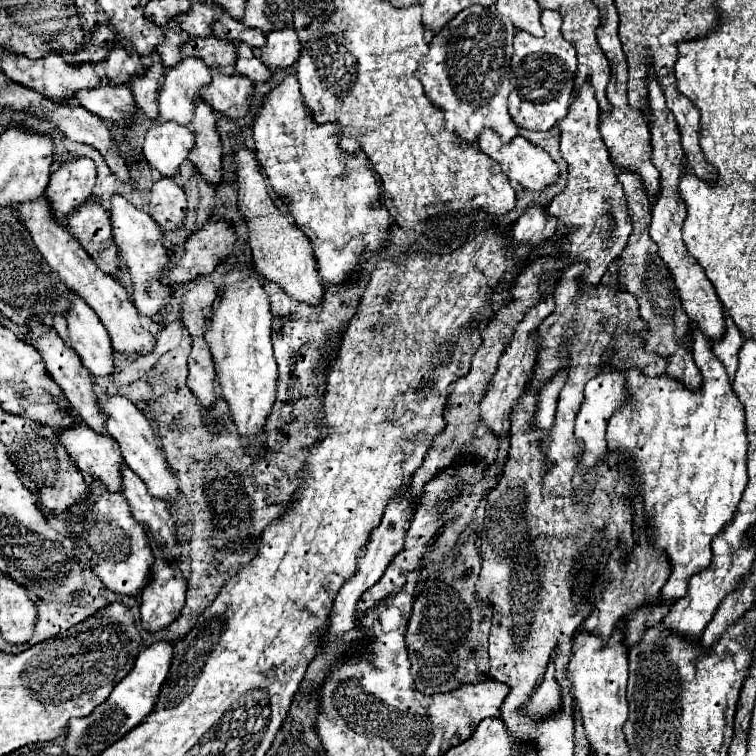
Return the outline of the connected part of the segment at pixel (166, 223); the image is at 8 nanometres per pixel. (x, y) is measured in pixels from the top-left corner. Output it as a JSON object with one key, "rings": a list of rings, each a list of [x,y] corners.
{"rings":[[[160,179],[154,183],[148,213],[164,231],[174,231],[174,229],[182,227],[182,223],[188,215],[186,195],[176,185],[174,179]]]}

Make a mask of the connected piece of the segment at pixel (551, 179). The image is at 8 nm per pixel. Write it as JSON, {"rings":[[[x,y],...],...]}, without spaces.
{"rings":[[[484,131],[482,139],[478,141],[478,147],[480,147],[482,153],[486,153],[488,157],[492,157],[494,161],[500,163],[500,169],[506,173],[506,177],[512,181],[512,185],[518,185],[518,187],[522,187],[526,191],[534,191],[534,193],[546,191],[560,177],[560,169],[550,159],[550,155],[544,149],[534,147],[522,135],[518,135],[518,139],[514,139],[514,143],[510,143],[510,147],[502,147],[502,143],[500,143],[498,135],[494,135],[494,131]]]}

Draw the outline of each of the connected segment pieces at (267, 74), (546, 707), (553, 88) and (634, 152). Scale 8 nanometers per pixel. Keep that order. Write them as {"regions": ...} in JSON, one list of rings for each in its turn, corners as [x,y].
{"regions":[[[[242,43],[238,45],[238,63],[236,63],[236,71],[242,77],[248,77],[252,83],[264,83],[272,77],[272,69],[268,69],[254,53],[252,49]]],[[[550,663],[542,685],[532,695],[530,703],[526,703],[526,707],[522,707],[522,713],[536,717],[536,715],[548,715],[548,713],[556,711],[558,707],[560,707],[560,685],[554,679],[554,663]]],[[[542,11],[542,27],[546,35],[542,39],[530,33],[518,31],[514,37],[512,55],[512,93],[508,99],[508,109],[518,127],[550,131],[556,121],[560,121],[570,107],[574,93],[574,71],[576,71],[576,51],[562,37],[560,25],[562,17],[556,11]]],[[[630,105],[624,107],[612,107],[612,111],[600,115],[600,133],[608,145],[610,159],[614,167],[620,171],[630,171],[636,173],[642,179],[642,185],[650,197],[650,201],[656,199],[658,187],[660,187],[660,175],[658,169],[652,165],[652,147],[650,147],[650,129],[648,121],[640,111],[634,111]]]]}

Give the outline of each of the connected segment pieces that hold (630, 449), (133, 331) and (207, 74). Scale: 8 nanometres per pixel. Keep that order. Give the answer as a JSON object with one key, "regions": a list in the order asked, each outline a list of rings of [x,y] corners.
{"regions":[[[[694,331],[692,335],[696,365],[704,379],[702,389],[694,393],[676,379],[670,379],[668,375],[654,379],[642,375],[640,371],[628,371],[626,391],[630,393],[630,401],[610,417],[606,431],[608,449],[612,453],[626,453],[630,457],[630,467],[634,469],[634,495],[642,495],[644,505],[654,505],[654,517],[650,519],[650,539],[656,549],[668,553],[672,563],[670,579],[662,587],[662,597],[666,603],[684,597],[690,577],[710,565],[710,543],[714,535],[734,517],[734,511],[748,483],[748,439],[744,425],[744,407],[738,403],[738,397],[730,387],[728,373],[712,353],[704,335],[700,331]]],[[[46,197],[36,199],[36,203],[18,205],[18,211],[22,215],[22,223],[26,223],[26,227],[30,227],[30,235],[32,235],[38,251],[42,253],[42,257],[48,261],[48,265],[60,275],[60,279],[72,291],[76,291],[96,311],[96,315],[100,317],[100,321],[104,323],[104,327],[108,329],[108,333],[112,337],[114,351],[126,353],[126,355],[152,353],[154,345],[156,345],[156,337],[148,331],[146,321],[138,315],[126,289],[120,285],[118,279],[98,271],[98,267],[94,267],[94,261],[86,255],[86,251],[82,251],[82,245],[66,231],[66,227],[54,223]]],[[[182,59],[176,67],[166,71],[164,85],[158,93],[160,117],[178,125],[190,125],[194,119],[196,101],[202,87],[212,81],[212,69],[202,59]]]]}

